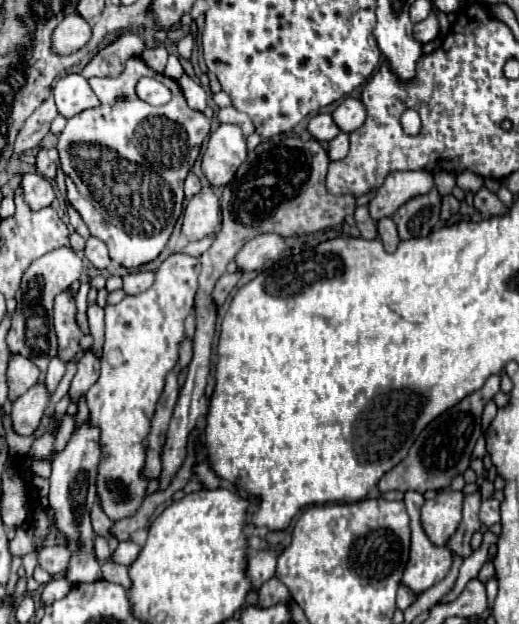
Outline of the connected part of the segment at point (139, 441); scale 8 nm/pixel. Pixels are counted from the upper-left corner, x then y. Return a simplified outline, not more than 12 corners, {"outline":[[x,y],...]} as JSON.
{"outline":[[174,253],[140,295],[104,307],[96,493],[136,515],[148,437],[178,361],[200,263]]}

